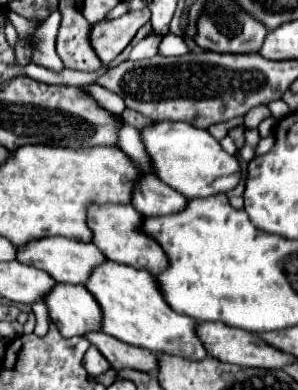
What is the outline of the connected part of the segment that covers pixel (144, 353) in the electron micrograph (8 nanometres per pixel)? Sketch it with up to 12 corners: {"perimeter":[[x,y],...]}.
{"perimeter":[[102,331],[86,339],[116,371],[158,371],[158,355]]}

